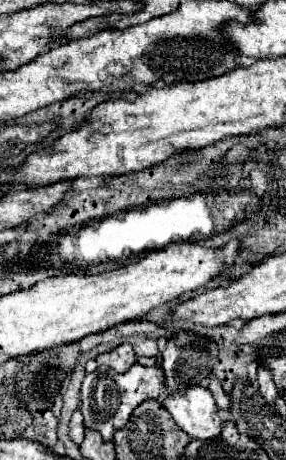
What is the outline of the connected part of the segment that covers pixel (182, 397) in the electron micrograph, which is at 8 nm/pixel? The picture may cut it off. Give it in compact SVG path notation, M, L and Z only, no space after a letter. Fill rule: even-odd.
M199 385L179 393L179 397L167 397L163 401L175 423L193 439L213 439L221 433L223 419L211 397L211 391Z

